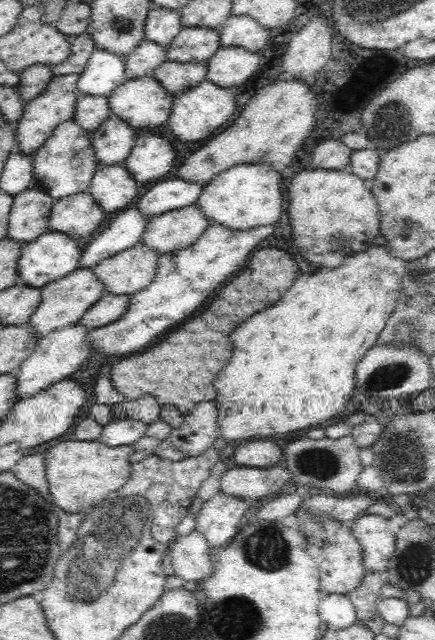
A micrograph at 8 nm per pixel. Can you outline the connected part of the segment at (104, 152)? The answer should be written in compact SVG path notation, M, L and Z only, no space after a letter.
M112 114L92 134L92 147L99 166L122 164L128 158L136 140L135 128Z

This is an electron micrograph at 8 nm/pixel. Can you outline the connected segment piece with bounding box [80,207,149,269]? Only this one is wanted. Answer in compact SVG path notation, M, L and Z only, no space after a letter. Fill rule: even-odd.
M140 208L118 212L108 228L83 250L80 267L92 269L118 252L132 248L143 238L148 222L149 218Z

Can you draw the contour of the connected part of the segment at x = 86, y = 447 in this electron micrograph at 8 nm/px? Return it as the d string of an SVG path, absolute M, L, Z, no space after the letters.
M67 440L50 448L46 455L46 474L54 506L66 513L87 512L98 501L117 492L132 474L132 445L111 447L100 440Z

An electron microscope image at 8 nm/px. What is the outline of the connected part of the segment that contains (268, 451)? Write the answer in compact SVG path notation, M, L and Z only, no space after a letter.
M256 438L242 443L234 455L237 466L270 468L280 462L280 456L283 456L283 448L274 444L272 440Z

